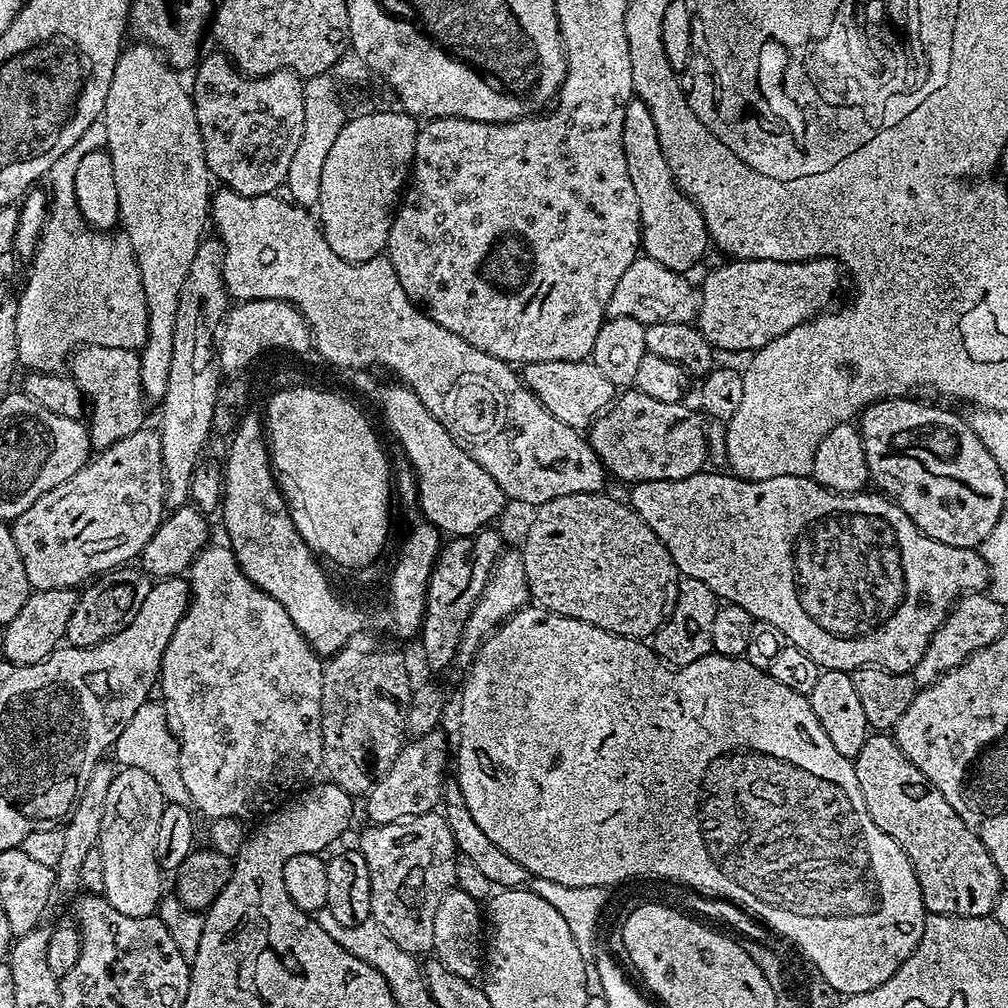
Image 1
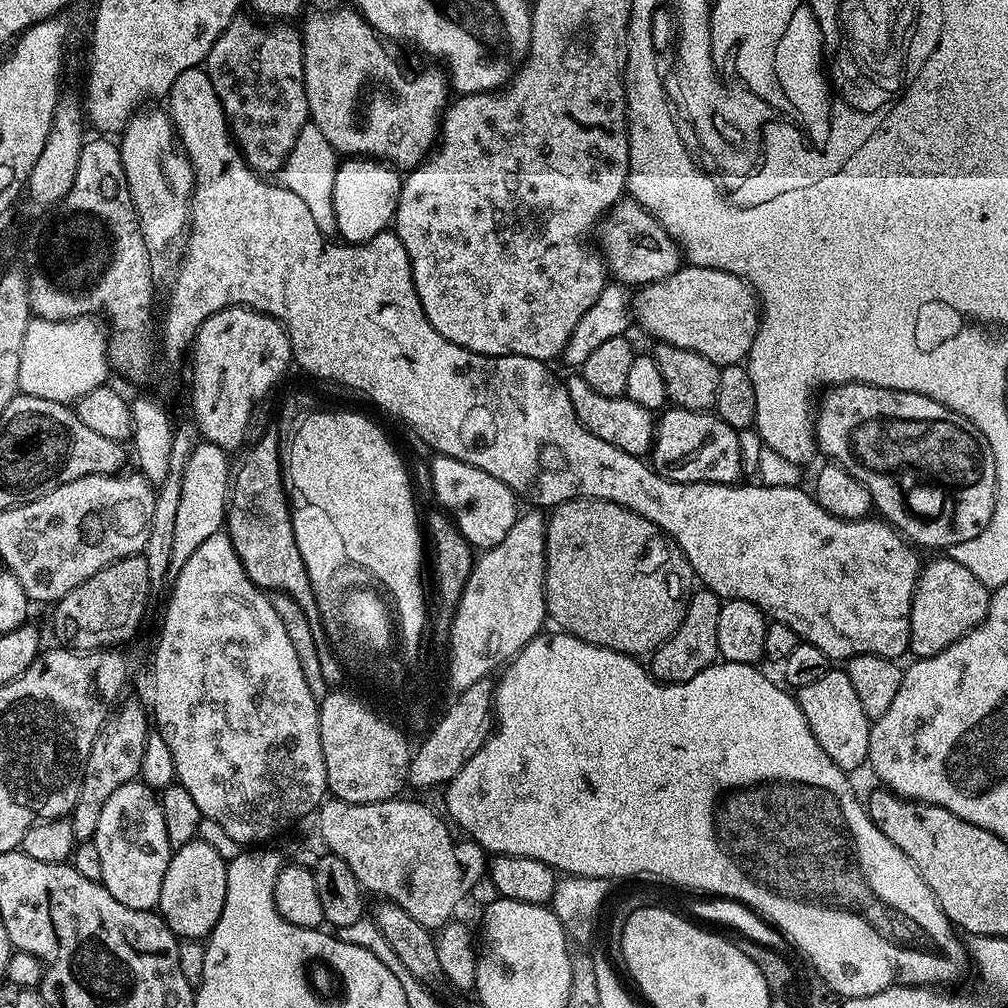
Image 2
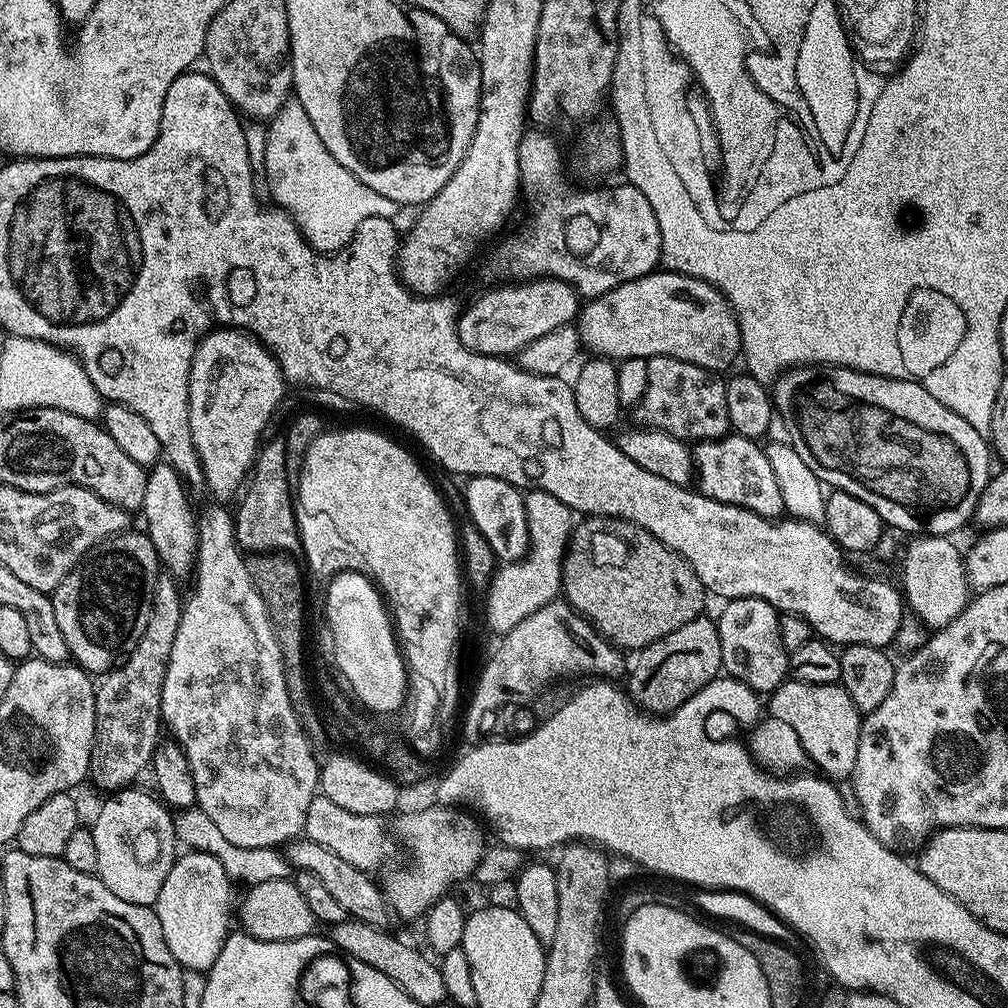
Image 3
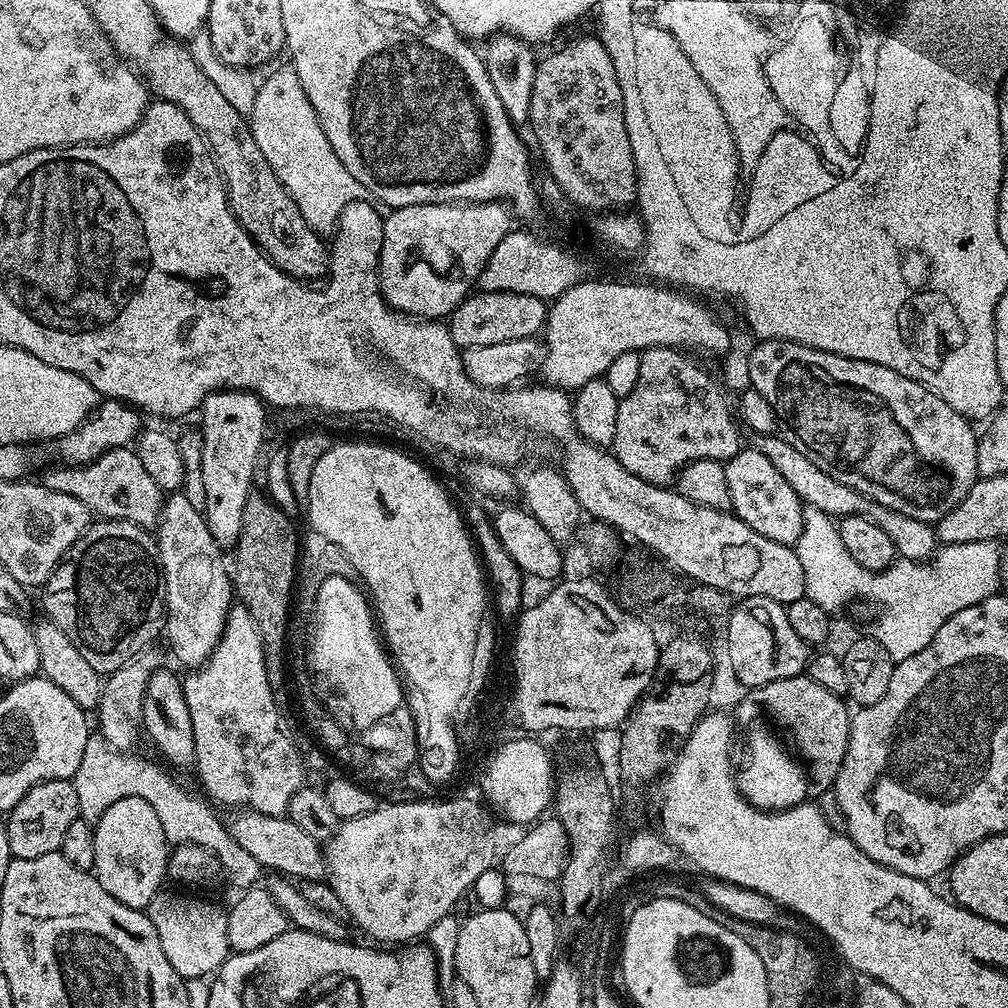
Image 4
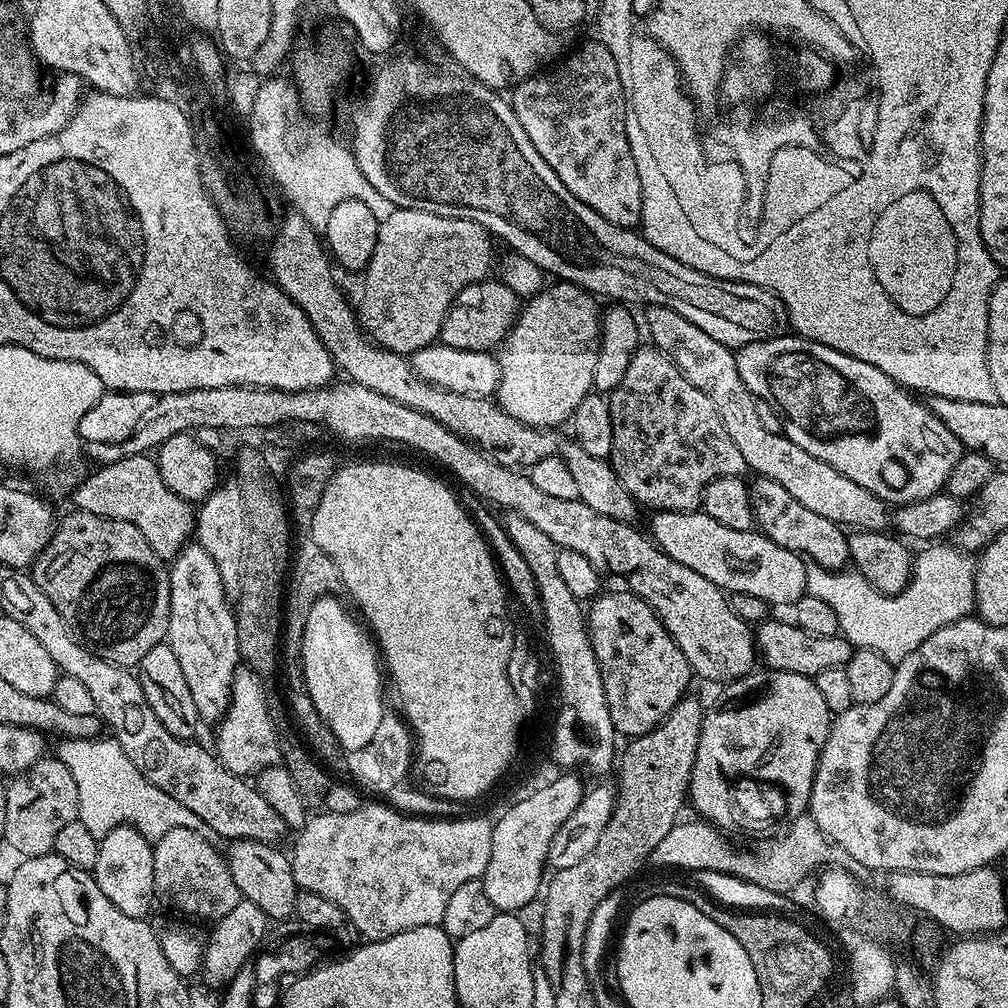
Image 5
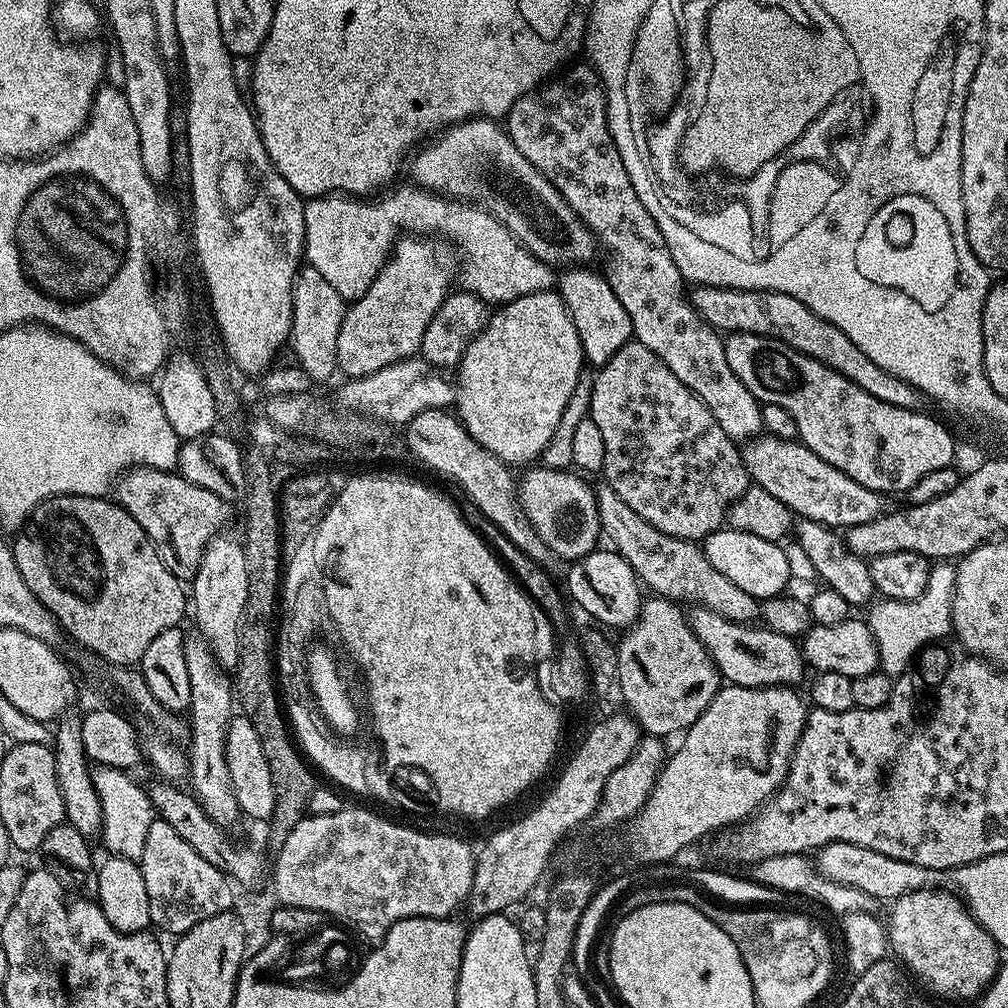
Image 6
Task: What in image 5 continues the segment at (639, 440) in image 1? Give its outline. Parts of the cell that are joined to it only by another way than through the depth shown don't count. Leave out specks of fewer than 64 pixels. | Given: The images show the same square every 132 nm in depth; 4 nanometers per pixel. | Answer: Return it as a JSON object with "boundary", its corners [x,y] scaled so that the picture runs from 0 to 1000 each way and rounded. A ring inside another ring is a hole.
{"boundary":[[[750,472],[747,477],[742,480],[744,502],[748,506],[750,524],[757,531],[763,532],[772,542],[793,548],[795,552],[817,563],[833,565],[842,559],[841,532],[834,521],[796,502],[796,498],[792,498],[792,494],[787,494],[780,485],[772,482],[772,478],[759,472]]]}

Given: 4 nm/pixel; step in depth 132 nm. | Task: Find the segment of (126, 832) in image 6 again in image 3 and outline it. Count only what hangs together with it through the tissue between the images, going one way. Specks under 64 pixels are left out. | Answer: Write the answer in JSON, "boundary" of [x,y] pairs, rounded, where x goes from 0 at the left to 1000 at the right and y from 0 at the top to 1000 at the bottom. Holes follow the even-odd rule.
{"boundary":[[[199,802],[178,803],[174,807],[173,816],[176,834],[184,842],[191,845],[206,845],[212,851],[216,851],[230,875],[243,873],[243,878],[249,879],[256,875],[285,873],[291,868],[290,856],[286,854],[285,848],[278,841],[241,841],[240,839],[232,839],[232,835],[227,835],[216,824],[216,819],[212,819],[212,814]]]}

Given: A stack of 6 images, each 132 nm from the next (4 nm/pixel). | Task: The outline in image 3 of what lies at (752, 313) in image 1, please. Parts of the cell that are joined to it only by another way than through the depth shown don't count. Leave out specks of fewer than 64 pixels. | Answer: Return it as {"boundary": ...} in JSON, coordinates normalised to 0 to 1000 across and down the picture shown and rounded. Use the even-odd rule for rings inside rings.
{"boundary":[[[662,268],[586,295],[573,311],[573,328],[576,342],[587,348],[584,350],[608,359],[664,353],[714,371],[735,352],[732,319],[722,297],[692,276]]]}

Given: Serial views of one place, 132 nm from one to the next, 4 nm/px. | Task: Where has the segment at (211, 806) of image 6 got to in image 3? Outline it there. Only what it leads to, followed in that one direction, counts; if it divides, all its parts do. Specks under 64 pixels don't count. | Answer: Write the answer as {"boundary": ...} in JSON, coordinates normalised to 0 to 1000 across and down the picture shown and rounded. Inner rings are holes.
{"boundary":[[[166,458],[152,460],[146,465],[145,490],[141,494],[141,502],[138,507],[143,511],[142,523],[147,529],[149,538],[153,538],[153,546],[156,554],[159,555],[162,566],[168,571],[176,573],[189,572],[194,562],[194,526],[196,523],[195,515],[190,512],[189,504],[187,502],[188,487],[180,476],[179,471],[173,466],[173,462]]]}

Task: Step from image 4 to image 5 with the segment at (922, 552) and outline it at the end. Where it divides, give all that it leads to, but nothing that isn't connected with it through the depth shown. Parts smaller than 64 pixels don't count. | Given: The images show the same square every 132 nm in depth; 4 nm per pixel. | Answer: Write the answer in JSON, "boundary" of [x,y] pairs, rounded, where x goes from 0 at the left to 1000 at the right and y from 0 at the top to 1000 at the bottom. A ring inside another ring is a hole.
{"boundary":[[[647,304],[642,307],[642,310],[643,325],[641,321],[641,329],[642,332],[643,329],[647,332],[646,340],[655,348],[660,349],[671,360],[673,367],[677,367],[679,374],[688,379],[688,383],[692,383],[692,387],[696,387],[696,391],[700,391],[708,399],[716,415],[716,423],[720,423],[720,431],[724,431],[728,442],[732,442],[736,454],[740,454],[740,462],[743,466],[750,472],[759,472],[772,478],[772,482],[780,485],[787,494],[792,494],[796,502],[808,506],[808,510],[815,510],[815,514],[823,514],[831,521],[849,520],[845,522],[862,528],[878,527],[882,523],[884,509],[877,497],[871,495],[863,486],[851,482],[851,478],[843,478],[843,474],[831,470],[827,462],[819,462],[819,458],[808,454],[808,450],[800,450],[796,442],[788,442],[788,438],[784,438],[782,433],[765,429],[760,427],[760,423],[756,423],[756,418],[752,416],[751,396],[740,383],[740,379],[736,379],[736,371],[732,371],[730,349],[727,346],[716,343],[716,339],[708,339],[704,331],[692,327],[688,319],[681,319],[681,315],[677,315],[677,312],[669,312],[669,308]]]}

